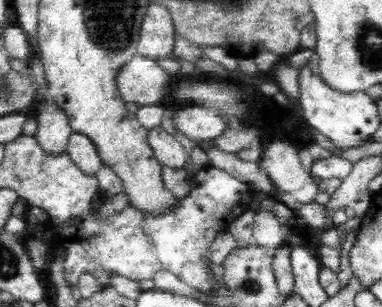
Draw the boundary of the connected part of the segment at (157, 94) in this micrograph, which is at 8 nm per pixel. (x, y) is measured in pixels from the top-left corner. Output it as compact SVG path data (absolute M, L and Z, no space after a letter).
M136 54L127 61L118 73L119 93L125 103L157 105L166 97L170 87L170 75L156 60Z

